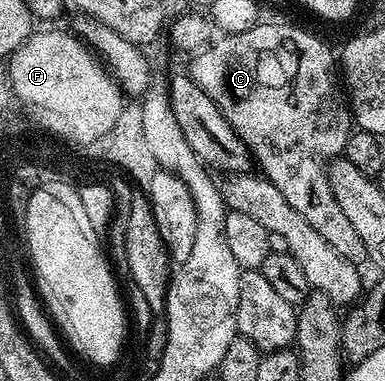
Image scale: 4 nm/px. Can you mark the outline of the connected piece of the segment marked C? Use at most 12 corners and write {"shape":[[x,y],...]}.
{"shape":[[259,22],[193,57],[257,171],[353,264],[322,156],[352,113],[318,36]]}

